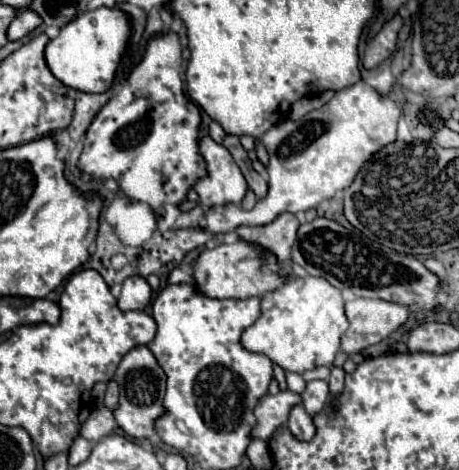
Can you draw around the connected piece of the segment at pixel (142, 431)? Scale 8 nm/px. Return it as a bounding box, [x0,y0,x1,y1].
[114,345,168,439]

